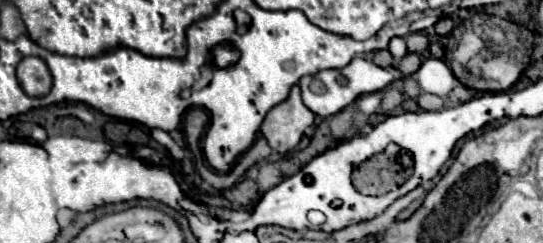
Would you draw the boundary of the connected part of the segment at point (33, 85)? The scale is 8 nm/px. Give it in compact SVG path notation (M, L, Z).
M27 56L19 62L17 78L29 96L45 96L51 90L51 72L47 64L37 56Z

